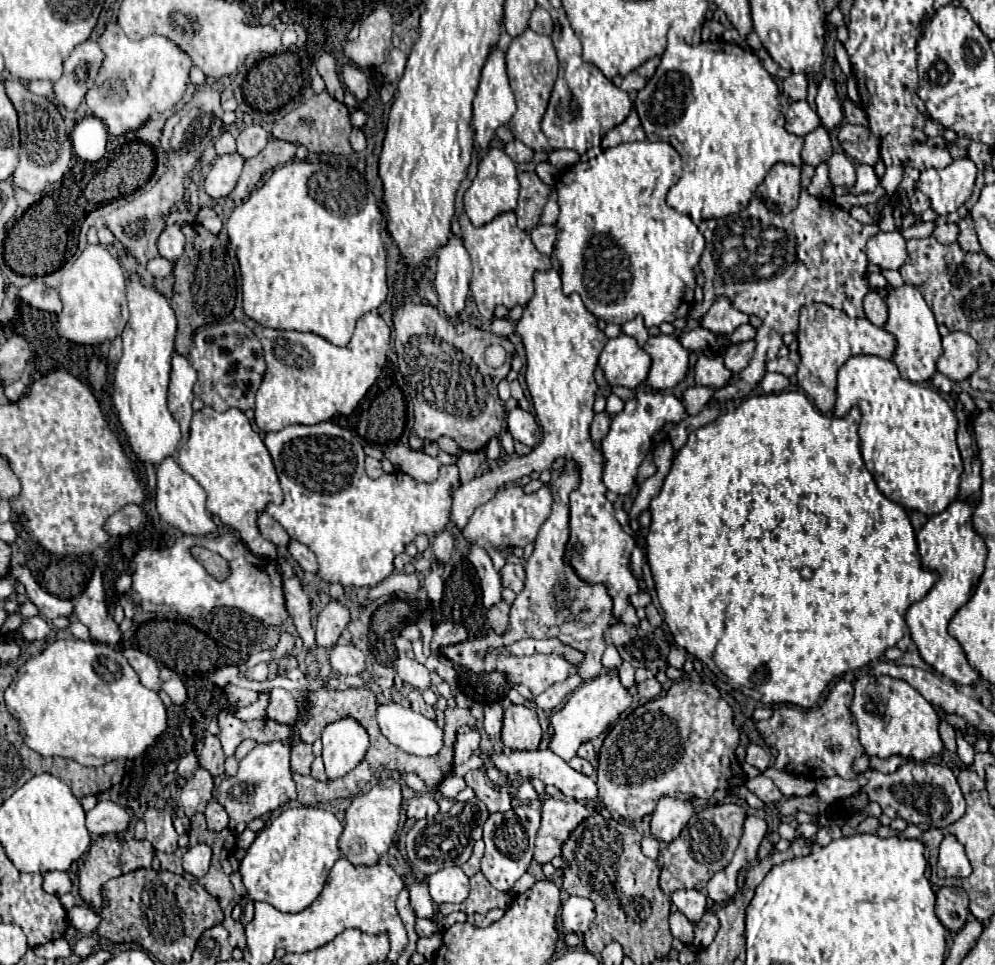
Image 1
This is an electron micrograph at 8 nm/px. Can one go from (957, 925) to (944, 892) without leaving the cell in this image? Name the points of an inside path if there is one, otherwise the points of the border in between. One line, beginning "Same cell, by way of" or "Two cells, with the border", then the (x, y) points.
Same cell, by way of (951, 925), (942, 900)

